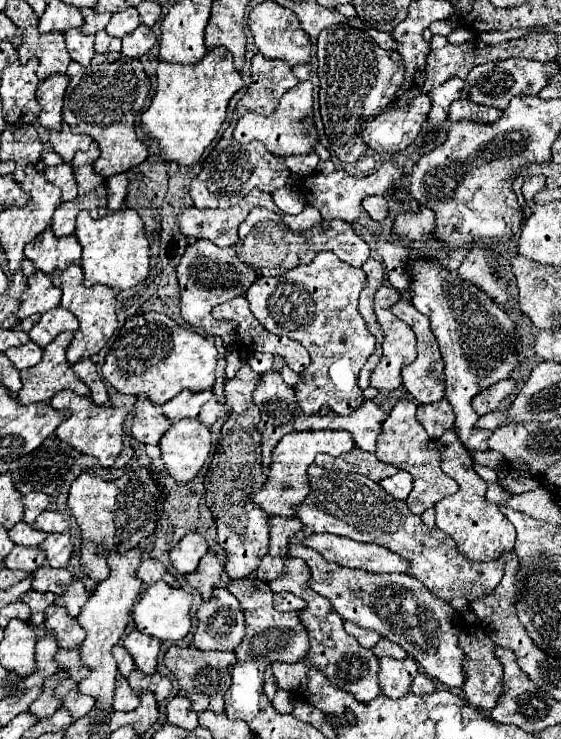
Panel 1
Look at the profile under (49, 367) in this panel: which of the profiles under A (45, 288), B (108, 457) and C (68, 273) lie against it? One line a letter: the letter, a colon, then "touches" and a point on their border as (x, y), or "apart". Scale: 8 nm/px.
A: apart
B: touches (70, 390)
C: touches (67, 348)

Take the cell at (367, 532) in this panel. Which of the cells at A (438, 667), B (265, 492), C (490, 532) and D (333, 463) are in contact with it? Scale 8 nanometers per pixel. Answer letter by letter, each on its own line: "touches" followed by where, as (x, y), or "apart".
A: touches (426, 587)
B: touches (309, 489)
C: touches (460, 551)
D: touches (346, 472)

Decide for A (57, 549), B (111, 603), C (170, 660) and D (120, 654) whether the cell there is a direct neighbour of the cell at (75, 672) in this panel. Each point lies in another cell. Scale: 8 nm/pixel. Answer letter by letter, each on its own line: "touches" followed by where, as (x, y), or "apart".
A: apart
B: touches (83, 665)
C: apart
D: apart

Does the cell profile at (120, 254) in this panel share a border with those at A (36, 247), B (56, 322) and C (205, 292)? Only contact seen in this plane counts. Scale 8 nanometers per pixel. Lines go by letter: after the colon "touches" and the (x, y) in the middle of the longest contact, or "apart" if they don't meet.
A: touches (79, 245)
B: apart
C: apart

